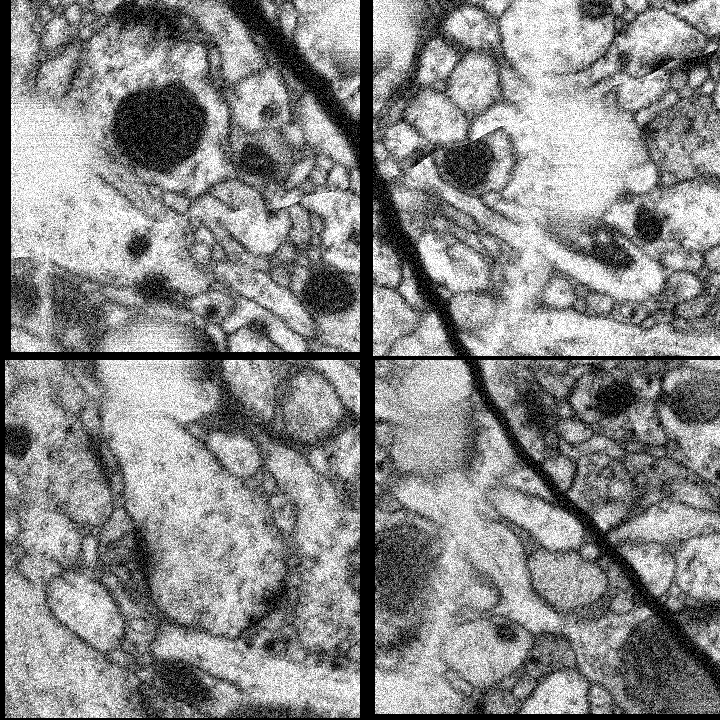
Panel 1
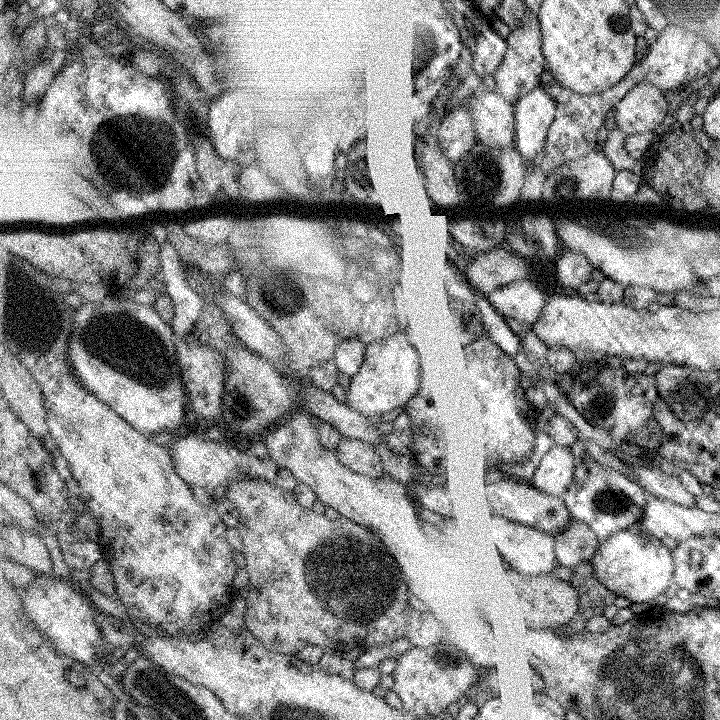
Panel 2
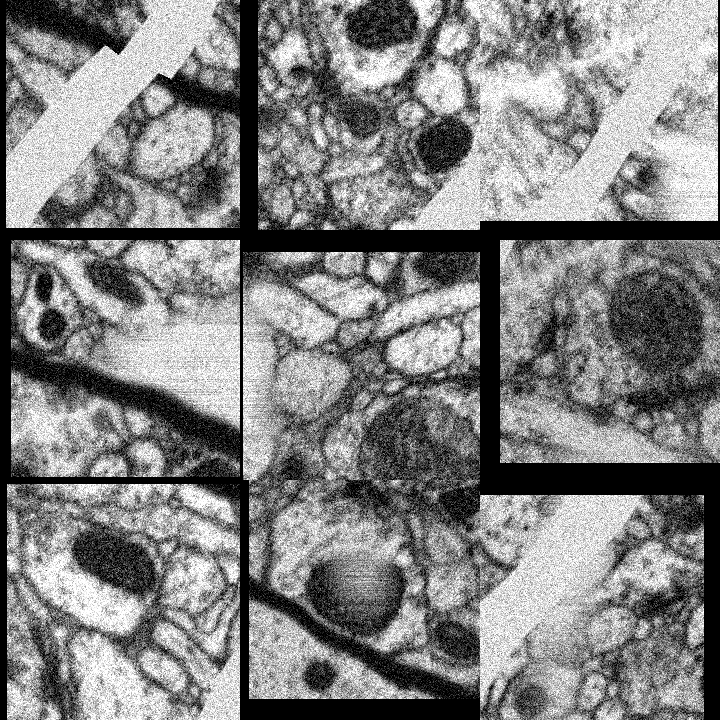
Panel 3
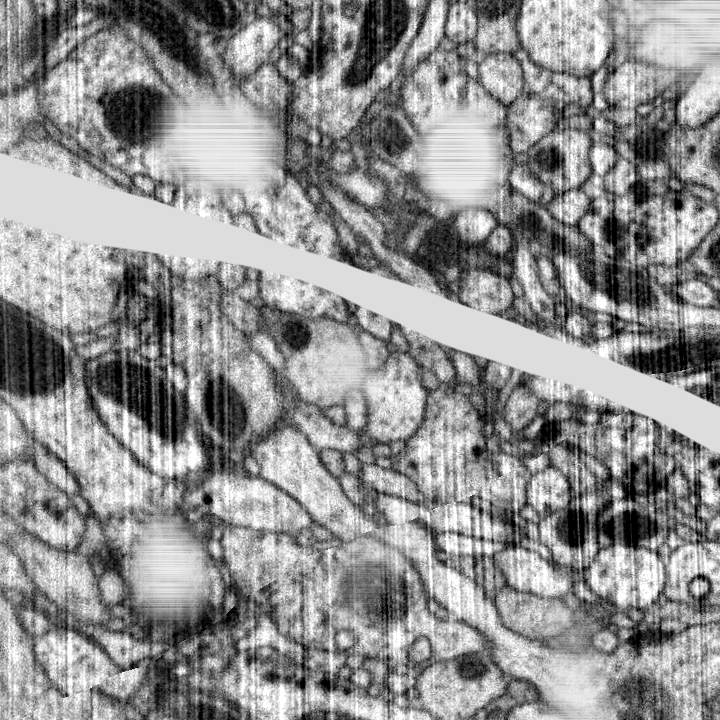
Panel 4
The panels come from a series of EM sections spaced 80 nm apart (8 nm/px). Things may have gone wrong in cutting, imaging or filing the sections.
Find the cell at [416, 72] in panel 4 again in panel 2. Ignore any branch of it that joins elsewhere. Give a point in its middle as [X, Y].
[459, 135]

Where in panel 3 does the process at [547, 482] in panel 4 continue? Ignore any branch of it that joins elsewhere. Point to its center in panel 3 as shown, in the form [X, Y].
[347, 258]

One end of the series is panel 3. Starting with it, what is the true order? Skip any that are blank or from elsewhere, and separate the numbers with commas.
3, 1, 2, 4

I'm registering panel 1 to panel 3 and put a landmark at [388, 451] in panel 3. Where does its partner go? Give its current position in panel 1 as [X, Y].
[646, 659]

